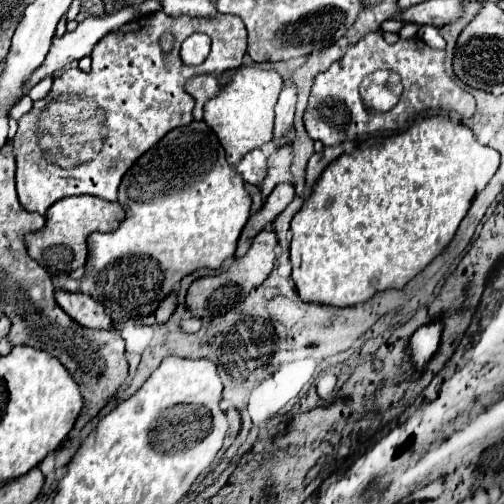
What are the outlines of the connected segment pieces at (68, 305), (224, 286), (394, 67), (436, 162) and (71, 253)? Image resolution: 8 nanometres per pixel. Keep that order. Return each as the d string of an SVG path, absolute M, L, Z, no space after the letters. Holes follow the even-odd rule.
M56 291L56 301L82 327L88 327L88 329L112 329L114 327L108 311L88 295Z
M264 229L256 235L250 251L244 257L234 259L234 263L224 273L214 275L214 277L202 277L202 279L194 281L190 285L188 297L186 297L186 303L188 303L188 309L192 311L192 315L202 317L202 319L212 319L212 317L228 313L234 303L240 303L250 293L250 289L258 287L270 275L274 261L276 261L276 247L278 247L276 233L272 229Z
M368 33L354 47L350 47L340 61L332 63L328 71L320 73L314 79L310 101L304 113L304 125L308 135L314 141L322 141L324 147L332 147L344 141L354 141L374 131L400 129L410 115L416 115L428 109L456 111L462 117L472 117L476 109L476 101L464 87L460 87L452 77L448 77L444 69L444 57L446 57L446 51L428 47L424 41L420 41L420 37L400 39L398 43L388 45L382 39L382 33ZM378 69L396 71L404 85L400 101L396 103L394 109L386 113L368 111L362 105L360 91L358 91L362 79Z
M428 117L404 133L362 141L350 155L340 155L314 185L310 199L292 219L290 263L292 279L302 301L352 307L386 289L402 289L422 273L452 241L466 217L472 199L492 179L500 153L480 145L466 125L454 125L448 117Z
M78 195L78 197L64 197L56 201L46 213L44 229L30 233L26 237L26 247L32 259L36 259L50 275L68 275L78 267L86 265L88 259L88 245L86 239L94 231L116 231L118 225L124 221L126 211L118 201L108 203L100 197L92 195Z

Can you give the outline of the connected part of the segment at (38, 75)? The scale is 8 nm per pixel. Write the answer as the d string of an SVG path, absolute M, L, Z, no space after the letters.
M124 7L104 17L88 17L78 25L76 31L64 33L64 37L60 39L54 37L52 49L48 51L44 65L40 65L40 69L36 69L36 73L32 75L32 81L28 81L28 89L32 89L46 75L54 75L64 65L88 57L102 37L116 29L122 29L126 23L136 21L138 17L142 17L142 13L136 7Z

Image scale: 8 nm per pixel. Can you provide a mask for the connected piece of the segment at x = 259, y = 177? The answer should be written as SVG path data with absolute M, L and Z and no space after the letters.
M254 149L252 153L246 153L244 159L236 165L236 171L244 177L244 181L252 185L262 185L266 171L268 171L268 161L266 155L260 149Z

